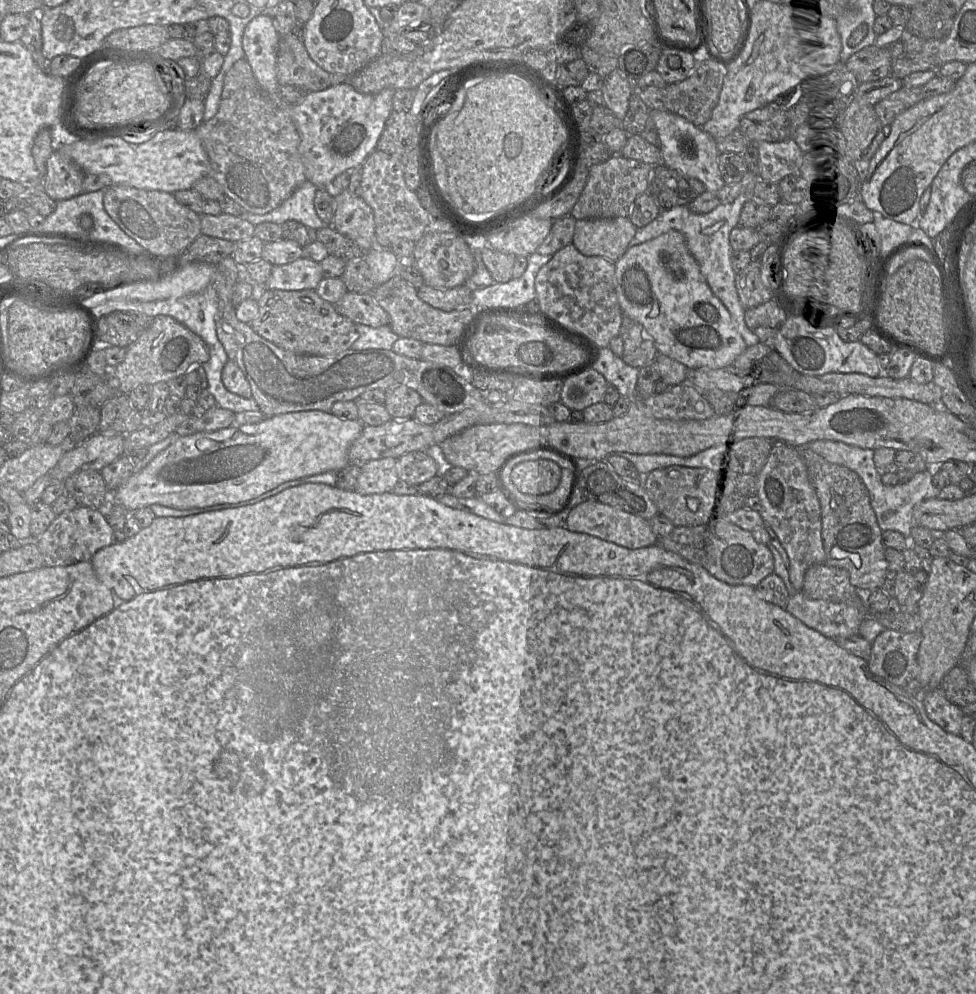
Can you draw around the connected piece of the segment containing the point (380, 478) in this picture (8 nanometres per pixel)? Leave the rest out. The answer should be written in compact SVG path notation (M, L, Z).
M383 458L361 464L355 491L363 495L391 492L399 482L396 461Z

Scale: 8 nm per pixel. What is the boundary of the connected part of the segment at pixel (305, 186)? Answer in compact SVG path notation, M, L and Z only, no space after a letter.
M306 180L288 199L269 213L253 214L245 211L240 217L255 226L262 222L283 224L289 220L296 220L307 227L318 230L326 224L315 210L314 198L317 190L316 185Z

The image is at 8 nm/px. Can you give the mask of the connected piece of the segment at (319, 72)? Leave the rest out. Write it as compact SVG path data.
M292 33L280 36L277 50L277 79L280 86L295 85L307 92L315 92L345 83L347 77L329 73L318 66L297 36Z

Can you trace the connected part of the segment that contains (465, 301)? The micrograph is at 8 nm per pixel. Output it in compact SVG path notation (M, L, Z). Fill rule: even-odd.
M468 282L449 289L438 289L426 284L417 289L417 294L422 301L443 311L464 309L471 306L472 292Z

